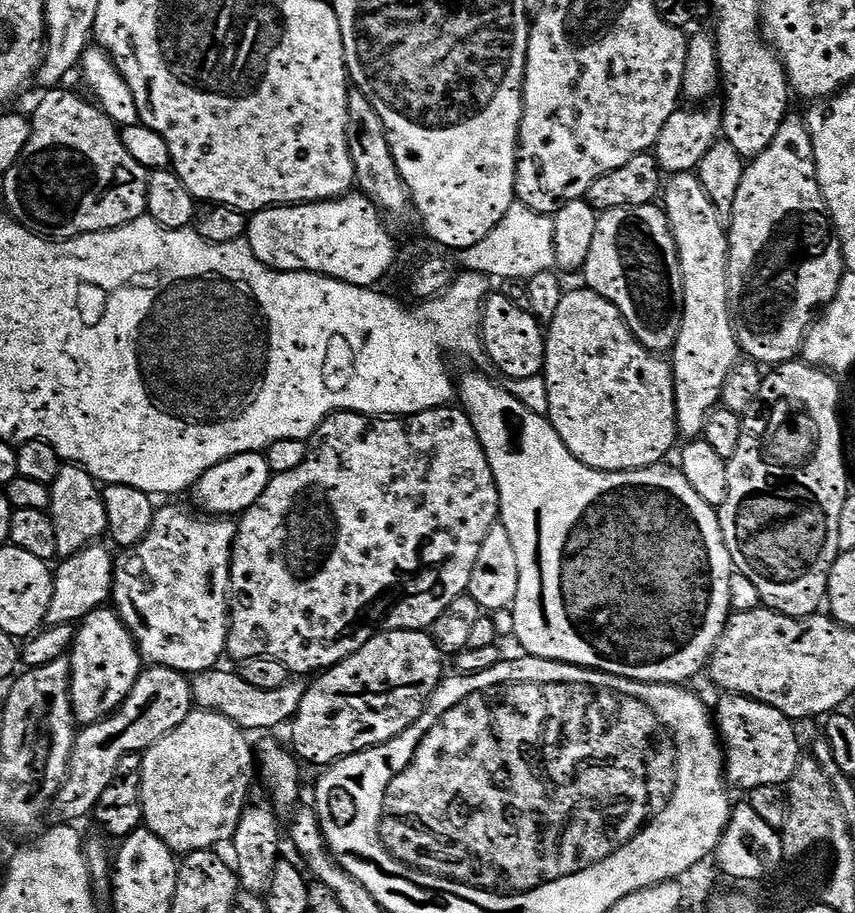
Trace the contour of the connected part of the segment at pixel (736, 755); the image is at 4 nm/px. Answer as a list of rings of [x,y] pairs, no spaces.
[[[724,694],[721,697],[716,712],[714,708],[714,724],[722,741],[722,772],[727,783],[743,790],[787,785],[797,775],[796,766],[800,762],[797,725],[778,710],[749,696]]]

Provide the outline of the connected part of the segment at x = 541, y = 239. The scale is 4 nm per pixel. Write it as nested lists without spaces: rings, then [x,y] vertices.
[[[516,202],[510,210],[506,210],[498,226],[494,226],[494,230],[482,238],[482,242],[459,249],[459,267],[465,272],[478,272],[485,278],[497,276],[500,280],[527,282],[534,274],[553,271],[556,261],[553,246],[552,216]]]

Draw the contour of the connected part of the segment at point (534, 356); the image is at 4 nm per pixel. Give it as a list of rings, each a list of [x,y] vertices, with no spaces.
[[[489,295],[480,313],[478,336],[492,364],[508,380],[534,380],[544,370],[544,337],[541,321],[527,307],[515,304],[508,296]]]

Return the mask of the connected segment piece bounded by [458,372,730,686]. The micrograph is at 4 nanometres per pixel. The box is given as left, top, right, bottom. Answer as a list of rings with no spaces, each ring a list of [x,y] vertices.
[[[468,372],[458,380],[458,404],[470,418],[482,450],[488,459],[492,477],[496,483],[496,493],[500,495],[499,523],[503,524],[512,543],[516,559],[516,598],[512,601],[510,615],[516,640],[529,656],[543,660],[557,660],[563,664],[573,664],[579,668],[591,668],[594,672],[605,672],[621,676],[627,680],[637,680],[643,684],[683,685],[684,680],[696,676],[705,667],[716,639],[729,618],[728,584],[724,579],[730,573],[728,551],[720,533],[717,513],[686,482],[686,478],[675,467],[639,468],[629,472],[599,472],[582,461],[560,440],[552,429],[552,421],[547,415],[532,412],[518,398],[508,393],[507,387],[487,380],[478,372]]]

